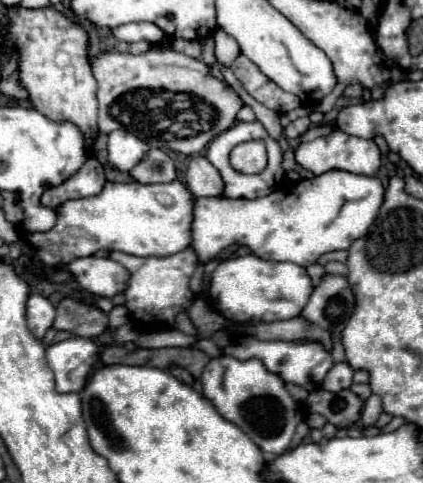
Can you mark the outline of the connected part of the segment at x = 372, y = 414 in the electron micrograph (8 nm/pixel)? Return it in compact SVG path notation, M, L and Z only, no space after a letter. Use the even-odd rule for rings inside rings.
M371 394L371 396L365 400L363 412L361 412L361 422L363 422L363 426L365 426L365 428L375 426L375 422L377 422L377 418L379 418L381 412L383 412L383 410L381 410L381 398L375 396L375 394Z

